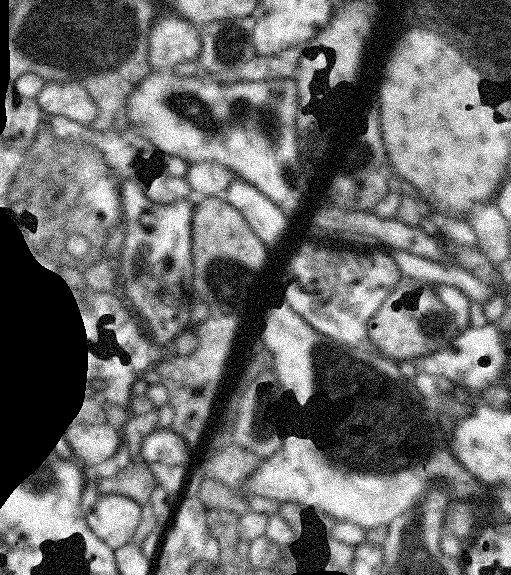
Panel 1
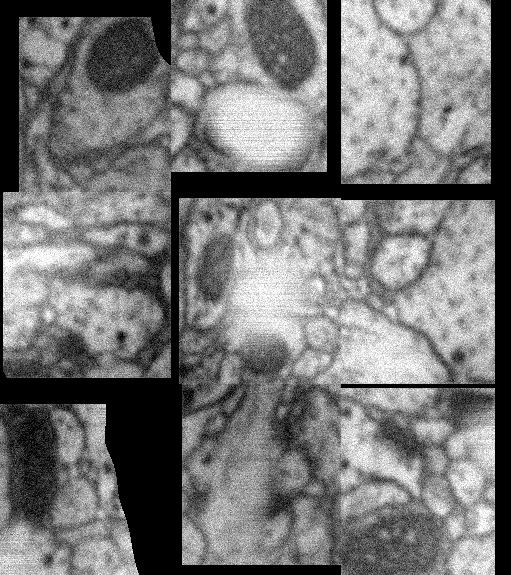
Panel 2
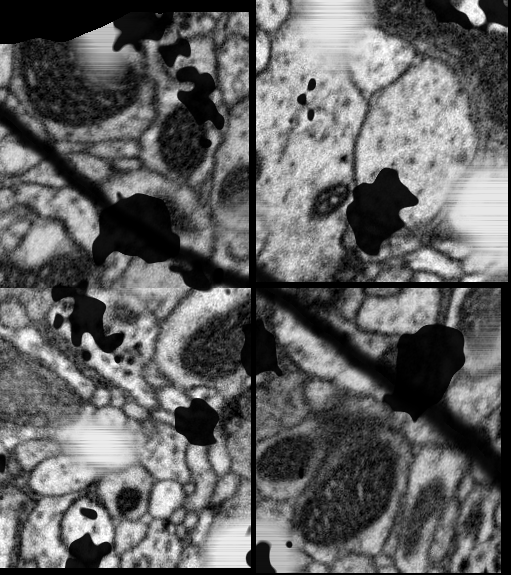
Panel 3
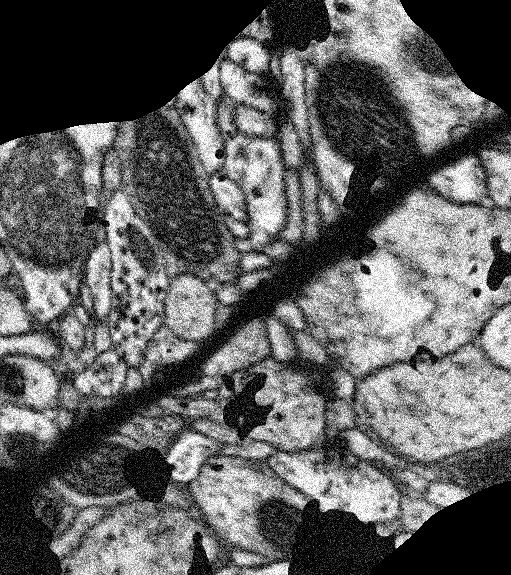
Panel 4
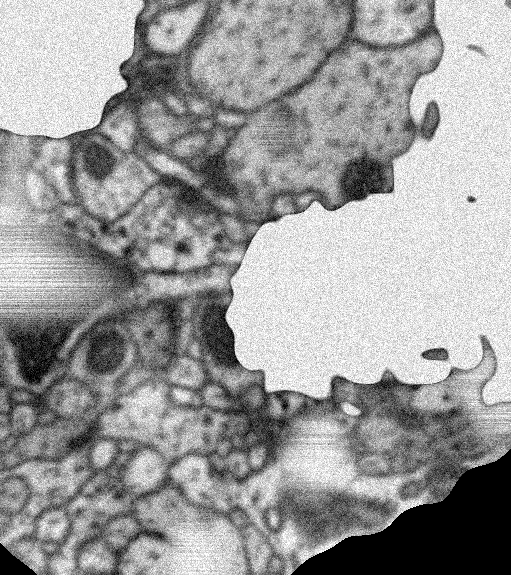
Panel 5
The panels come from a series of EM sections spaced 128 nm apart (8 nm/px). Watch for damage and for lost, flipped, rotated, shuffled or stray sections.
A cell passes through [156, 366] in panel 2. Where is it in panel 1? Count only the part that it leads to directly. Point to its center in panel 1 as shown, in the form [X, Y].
[92, 445]

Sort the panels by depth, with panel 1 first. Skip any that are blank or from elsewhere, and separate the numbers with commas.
1, 5, 3, 4, 2

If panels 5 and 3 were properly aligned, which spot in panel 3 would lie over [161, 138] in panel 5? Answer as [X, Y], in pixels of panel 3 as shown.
[375, 296]

